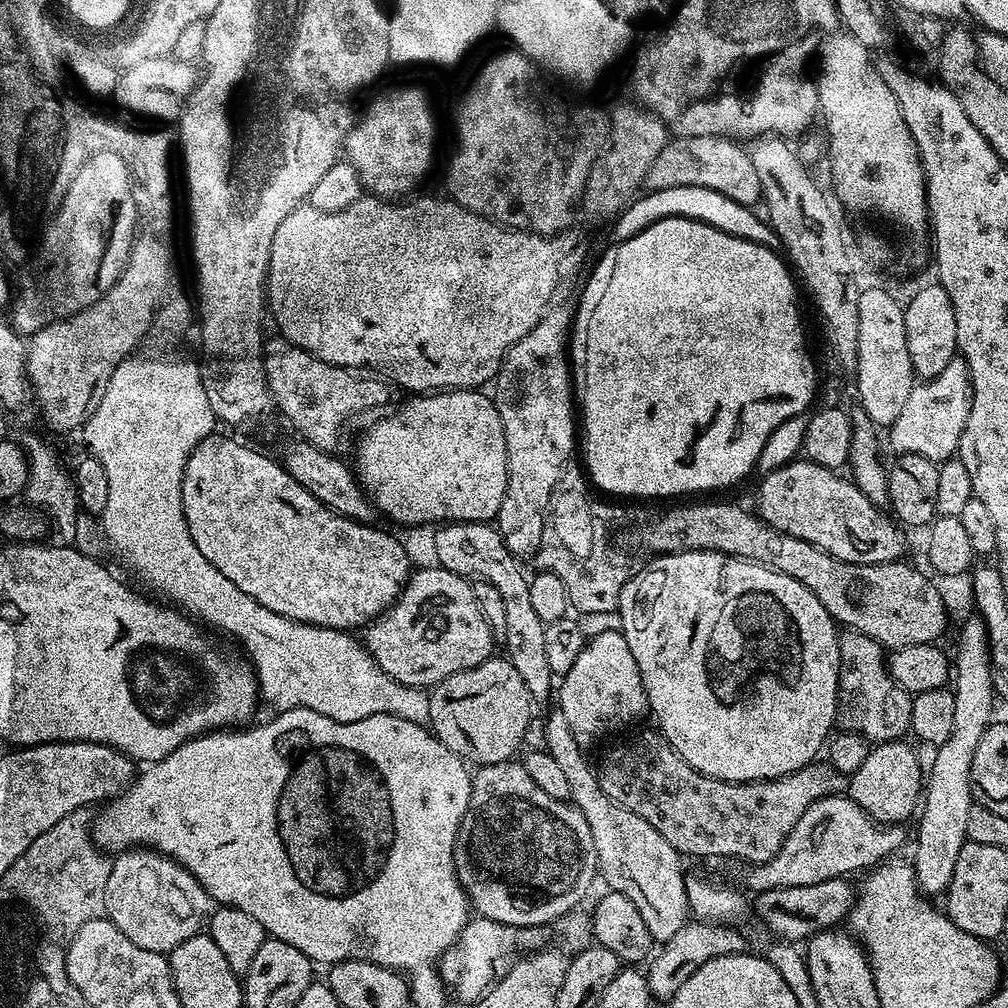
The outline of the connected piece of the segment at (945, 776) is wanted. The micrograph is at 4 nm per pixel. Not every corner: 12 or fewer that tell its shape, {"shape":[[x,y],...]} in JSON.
{"shape":[[960,628],[954,730],[922,788],[916,886],[947,893],[968,840],[974,750],[993,723],[992,651]]}

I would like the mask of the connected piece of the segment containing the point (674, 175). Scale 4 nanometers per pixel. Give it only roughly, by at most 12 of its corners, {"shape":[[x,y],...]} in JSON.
{"shape":[[726,137],[669,142],[651,193],[705,187],[751,209],[764,195],[749,149]]}

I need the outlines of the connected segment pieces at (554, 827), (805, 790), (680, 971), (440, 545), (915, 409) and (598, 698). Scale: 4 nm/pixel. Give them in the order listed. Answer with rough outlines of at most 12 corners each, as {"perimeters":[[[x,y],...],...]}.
{"perimeters":[[[515,759],[475,769],[454,850],[477,917],[579,909],[598,880],[579,809]],[[659,731],[598,763],[610,799],[680,853],[765,864],[829,762],[744,784],[704,776]],[[688,922],[647,965],[648,993],[667,1002],[698,966],[741,955],[736,926]],[[491,523],[435,529],[435,563],[502,594],[506,659],[554,692],[530,580]],[[968,363],[913,384],[887,429],[894,453],[957,455],[971,409]],[[623,632],[591,637],[558,711],[588,746],[649,711]]]}

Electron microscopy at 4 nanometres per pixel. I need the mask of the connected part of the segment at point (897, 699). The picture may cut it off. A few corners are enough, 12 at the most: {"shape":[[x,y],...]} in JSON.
{"shape":[[866,634],[840,637],[836,724],[873,745],[909,735],[912,696]]}

